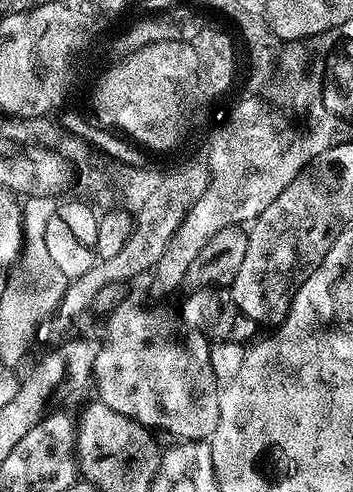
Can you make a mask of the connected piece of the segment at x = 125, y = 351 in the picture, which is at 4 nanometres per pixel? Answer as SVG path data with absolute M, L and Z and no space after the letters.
M124 306L122 309L114 312L106 320L107 323L107 340L101 343L98 351L93 356L93 383L95 379L95 387L99 390L97 395L98 402L109 405L109 409L113 409L117 413L121 413L125 417L129 417L133 421L140 423L142 427L154 429L156 432L168 431L171 435L176 435L179 441L203 441L211 436L213 429L217 425L217 413L219 412L219 393L221 383L215 378L213 369L210 365L210 347L211 343L198 330L190 330L177 321L176 316L171 316L169 312L162 311L159 307L130 307Z

